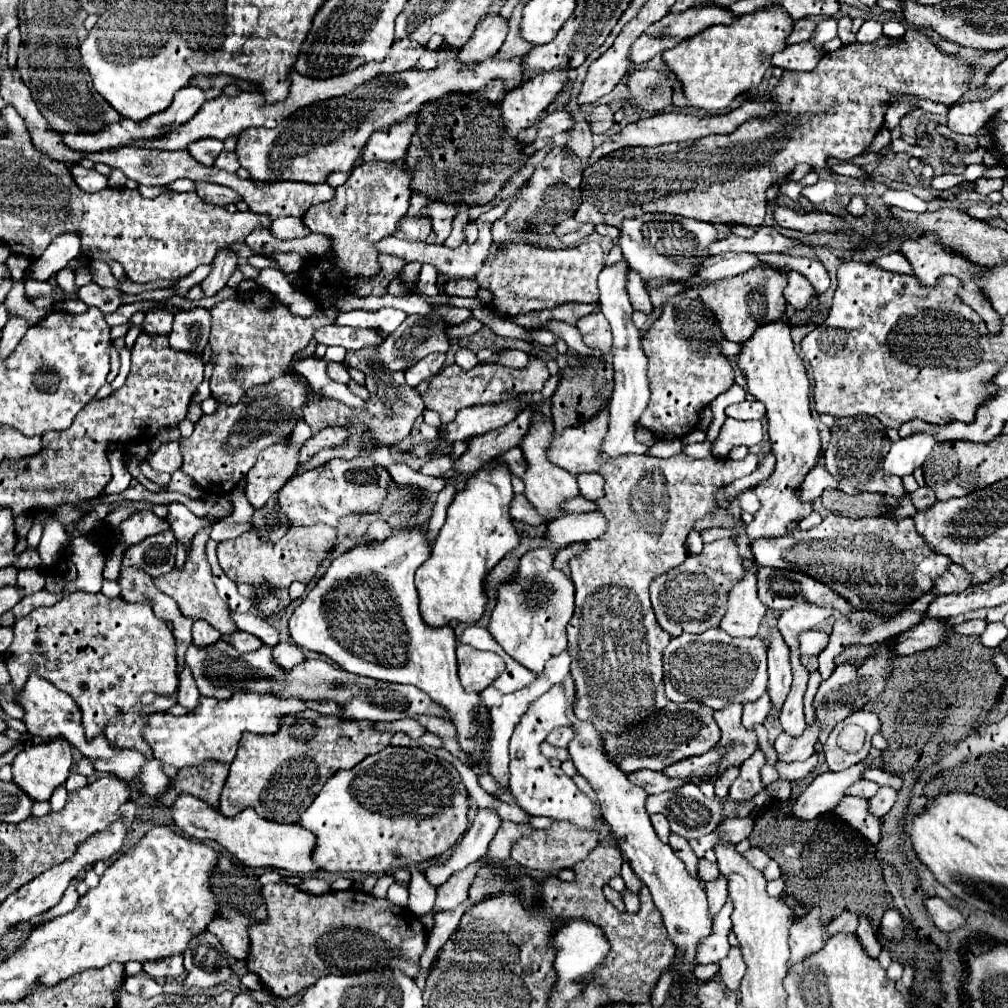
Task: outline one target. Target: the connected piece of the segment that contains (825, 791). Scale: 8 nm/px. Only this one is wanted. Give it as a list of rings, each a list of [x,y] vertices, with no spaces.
[[[858,762],[840,772],[824,772],[814,778],[814,782],[798,796],[788,810],[804,820],[812,820],[824,812],[830,812],[846,796],[848,786],[864,778],[864,770],[870,768],[866,762]]]

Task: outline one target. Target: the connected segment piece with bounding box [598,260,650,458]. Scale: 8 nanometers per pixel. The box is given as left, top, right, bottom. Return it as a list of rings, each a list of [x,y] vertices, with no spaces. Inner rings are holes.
[[[616,262],[616,266],[604,266],[598,276],[600,286],[600,310],[608,318],[614,334],[612,346],[612,364],[614,364],[614,392],[610,398],[610,428],[608,436],[602,444],[602,452],[608,458],[616,458],[620,454],[646,454],[649,447],[636,442],[636,422],[640,414],[648,406],[650,390],[648,390],[648,362],[640,346],[640,332],[632,322],[632,304],[628,302],[628,292],[624,290],[624,266],[628,262]]]

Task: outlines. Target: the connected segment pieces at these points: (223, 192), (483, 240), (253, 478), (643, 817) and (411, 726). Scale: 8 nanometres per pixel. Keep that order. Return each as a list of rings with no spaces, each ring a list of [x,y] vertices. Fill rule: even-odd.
[[[196,182],[196,194],[204,202],[216,204],[216,206],[222,206],[222,208],[226,208],[228,204],[240,202],[240,196],[232,188],[226,188],[226,186],[220,186],[220,184],[210,184],[210,182]]]
[[[524,184],[514,192],[514,196],[504,198],[504,200],[502,200],[498,206],[494,206],[490,212],[486,212],[486,214],[482,214],[478,220],[474,220],[474,224],[476,224],[476,228],[478,228],[478,232],[480,232],[480,234],[478,234],[478,240],[476,240],[474,244],[464,242],[464,244],[460,244],[458,248],[448,248],[448,246],[444,246],[444,244],[408,242],[408,240],[400,240],[400,238],[396,238],[396,236],[388,236],[388,238],[382,238],[380,242],[376,242],[376,250],[378,250],[380,254],[398,256],[398,258],[404,260],[404,264],[410,264],[410,262],[432,264],[446,282],[450,282],[450,280],[472,280],[472,278],[476,278],[476,274],[480,272],[480,266],[484,264],[484,258],[490,254],[490,246],[492,246],[492,234],[490,234],[490,230],[492,230],[492,224],[506,214],[508,206],[510,206],[512,202],[516,202],[516,198],[520,198],[522,188],[524,188]]]
[[[288,442],[274,444],[260,452],[258,462],[246,476],[246,498],[254,508],[266,506],[266,502],[292,478],[298,470],[298,448],[290,448]]]
[[[568,710],[568,718],[572,718],[572,728],[574,728],[574,738],[568,744],[570,758],[590,786],[594,788],[598,796],[598,804],[602,808],[602,818],[604,822],[610,824],[612,832],[618,836],[618,846],[630,860],[632,870],[636,876],[650,888],[652,898],[656,908],[660,910],[664,918],[664,926],[668,930],[668,938],[672,938],[674,946],[682,952],[682,960],[678,966],[678,982],[670,990],[670,998],[678,998],[680,994],[688,992],[690,986],[690,976],[692,970],[696,968],[696,950],[708,934],[712,934],[712,918],[708,912],[708,902],[706,902],[706,892],[700,886],[698,880],[690,878],[690,874],[684,868],[684,862],[672,852],[672,848],[664,842],[658,840],[656,832],[652,830],[650,824],[650,814],[646,812],[646,792],[640,790],[640,786],[634,786],[626,774],[616,768],[612,758],[604,754],[604,742],[602,734],[590,724],[580,718],[572,710]]]
[[[402,718],[396,722],[374,722],[376,728],[380,730],[392,730],[392,732],[406,732],[410,738],[422,736],[426,730],[414,720],[414,718]]]

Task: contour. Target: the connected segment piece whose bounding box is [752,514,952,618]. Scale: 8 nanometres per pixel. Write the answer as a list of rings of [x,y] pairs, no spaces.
[[[828,514],[816,528],[796,528],[778,538],[760,538],[752,550],[760,566],[804,572],[844,596],[852,608],[874,612],[880,618],[896,618],[910,606],[908,602],[930,592],[936,576],[952,566],[948,556],[936,554],[920,538],[910,516],[902,520],[888,516],[854,520]]]

